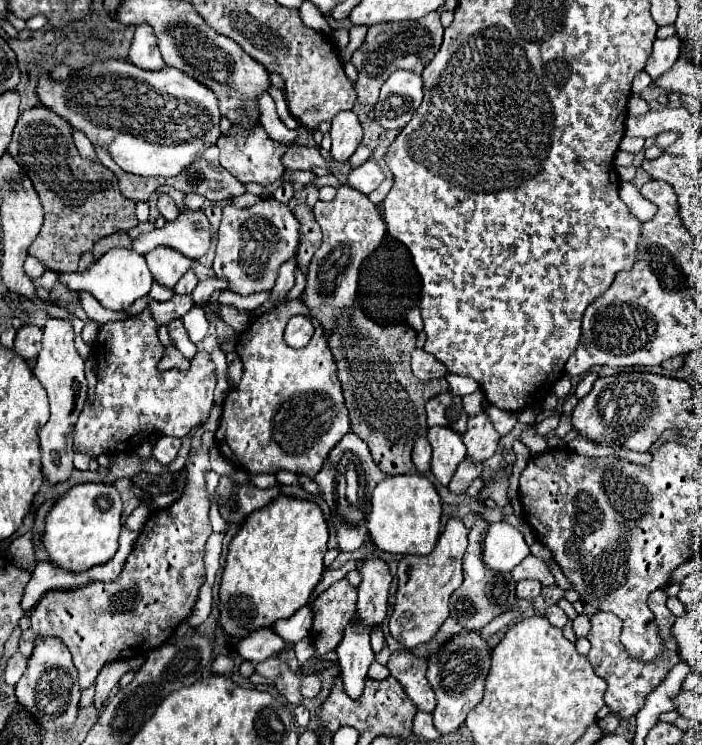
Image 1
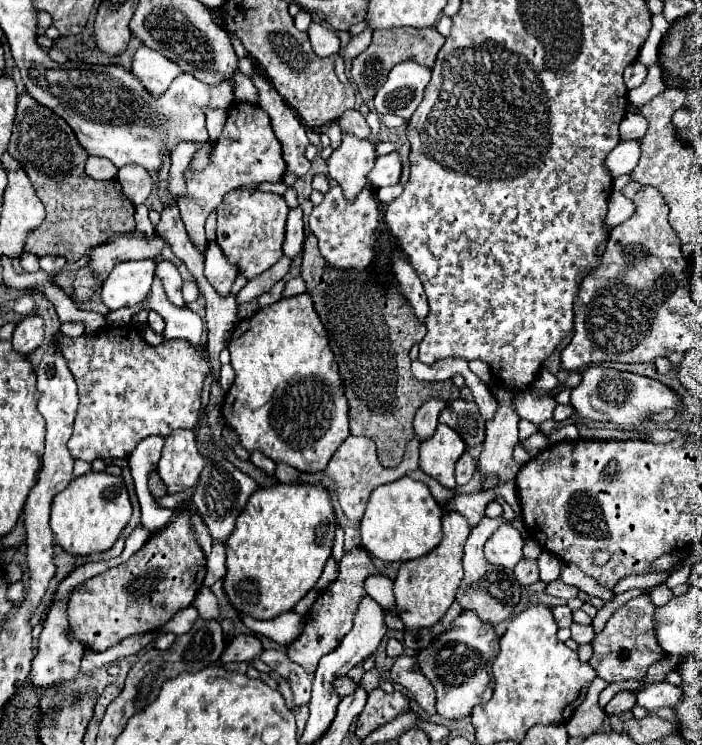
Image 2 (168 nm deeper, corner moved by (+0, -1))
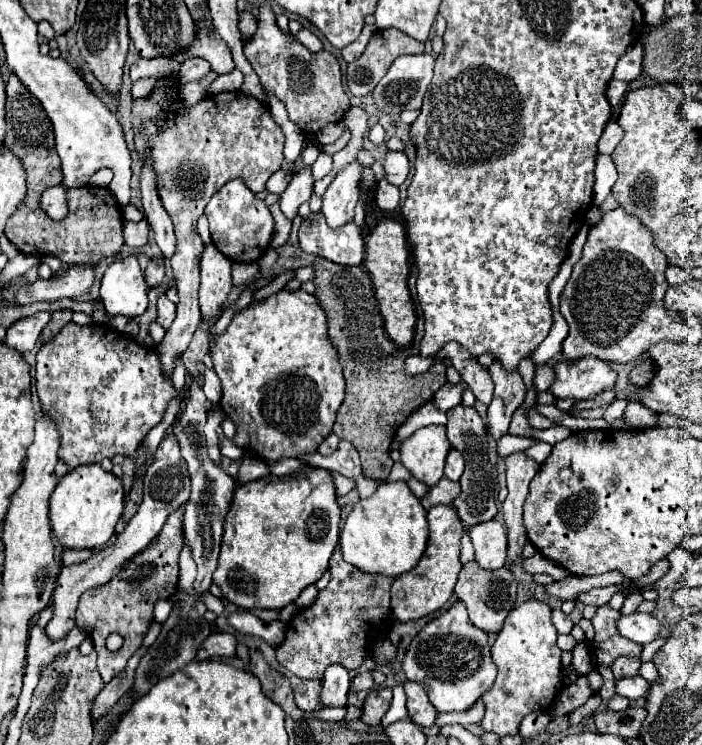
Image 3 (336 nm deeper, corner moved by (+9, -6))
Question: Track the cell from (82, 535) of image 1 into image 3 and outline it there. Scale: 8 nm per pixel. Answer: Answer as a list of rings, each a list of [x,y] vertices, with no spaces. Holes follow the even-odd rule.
[[[85,465],[71,469],[55,487],[49,501],[51,531],[67,549],[101,549],[115,533],[115,525],[123,513],[125,497],[121,479],[103,471],[101,465]]]

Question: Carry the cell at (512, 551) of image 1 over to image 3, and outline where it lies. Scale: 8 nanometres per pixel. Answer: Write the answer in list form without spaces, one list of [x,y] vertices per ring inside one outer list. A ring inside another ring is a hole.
[[[491,519],[469,529],[475,547],[475,561],[483,569],[501,569],[507,555],[507,533],[505,527]]]

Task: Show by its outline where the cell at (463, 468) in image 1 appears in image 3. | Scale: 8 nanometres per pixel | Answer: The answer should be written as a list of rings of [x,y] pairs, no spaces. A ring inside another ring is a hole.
[[[451,449],[447,455],[447,463],[445,463],[445,477],[449,481],[459,481],[463,471],[465,471],[465,461],[463,461],[461,453],[457,449]]]

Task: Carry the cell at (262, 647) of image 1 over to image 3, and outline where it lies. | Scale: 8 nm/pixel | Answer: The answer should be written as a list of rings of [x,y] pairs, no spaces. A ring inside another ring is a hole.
[[[211,633],[209,639],[205,639],[205,643],[201,645],[201,649],[197,651],[197,659],[199,661],[207,661],[211,657],[225,657],[231,659],[237,653],[237,641],[233,635],[229,633]]]

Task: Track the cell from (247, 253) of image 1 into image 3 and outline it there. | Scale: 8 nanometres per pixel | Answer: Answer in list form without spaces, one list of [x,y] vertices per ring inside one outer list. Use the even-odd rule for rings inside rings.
[[[233,179],[225,183],[209,201],[205,207],[205,215],[209,219],[211,239],[215,247],[227,255],[233,263],[255,263],[263,257],[273,237],[273,217],[269,213],[269,207],[263,199],[259,199],[243,179]]]

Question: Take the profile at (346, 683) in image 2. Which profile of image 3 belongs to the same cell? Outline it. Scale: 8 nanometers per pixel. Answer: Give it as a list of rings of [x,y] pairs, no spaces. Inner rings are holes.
[[[359,673],[357,677],[353,677],[351,681],[351,691],[363,691],[363,689],[371,689],[373,687],[373,677],[371,673]]]

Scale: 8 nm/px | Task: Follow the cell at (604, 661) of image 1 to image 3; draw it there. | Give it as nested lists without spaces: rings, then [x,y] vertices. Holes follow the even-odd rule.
[[[601,605],[591,619],[595,627],[593,637],[593,659],[597,665],[611,667],[617,657],[639,657],[643,647],[619,635],[617,621],[621,619],[621,611],[611,609],[609,605]]]

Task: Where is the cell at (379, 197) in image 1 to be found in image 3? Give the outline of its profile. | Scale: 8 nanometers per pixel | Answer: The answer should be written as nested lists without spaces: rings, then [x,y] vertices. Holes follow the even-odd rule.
[[[379,181],[377,191],[375,191],[375,205],[383,211],[393,211],[399,205],[399,189]]]

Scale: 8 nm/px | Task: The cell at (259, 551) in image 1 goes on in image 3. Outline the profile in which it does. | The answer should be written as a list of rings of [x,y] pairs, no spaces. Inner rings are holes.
[[[325,469],[297,473],[285,479],[257,479],[237,487],[233,505],[225,519],[219,567],[213,581],[223,591],[223,597],[241,609],[283,609],[293,603],[299,593],[321,579],[329,567],[329,559],[339,543],[339,505],[335,485]]]

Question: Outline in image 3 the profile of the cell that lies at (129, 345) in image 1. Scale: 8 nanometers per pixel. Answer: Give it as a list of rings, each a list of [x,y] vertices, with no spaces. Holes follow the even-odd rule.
[[[67,323],[59,335],[41,345],[37,353],[37,393],[43,409],[57,417],[61,433],[59,459],[65,461],[69,469],[101,463],[103,459],[111,459],[119,453],[133,457],[133,451],[145,437],[145,431],[163,421],[169,403],[177,395],[181,399],[185,397],[185,391],[177,391],[173,381],[161,371],[159,355],[153,349],[145,349],[133,337],[127,337],[109,325],[81,327],[75,323]]]

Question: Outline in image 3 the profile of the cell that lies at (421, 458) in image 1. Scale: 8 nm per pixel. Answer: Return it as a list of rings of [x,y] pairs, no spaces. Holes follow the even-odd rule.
[[[445,383],[431,399],[431,403],[439,409],[439,411],[449,411],[451,407],[459,405],[461,403],[461,391],[463,391],[465,383],[461,383],[459,387],[451,385],[451,383]]]

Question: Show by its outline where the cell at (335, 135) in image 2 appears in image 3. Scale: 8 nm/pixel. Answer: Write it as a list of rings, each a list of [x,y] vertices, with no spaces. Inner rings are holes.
[[[321,152],[316,161],[311,165],[312,174],[315,180],[326,176],[333,167],[332,156]]]

